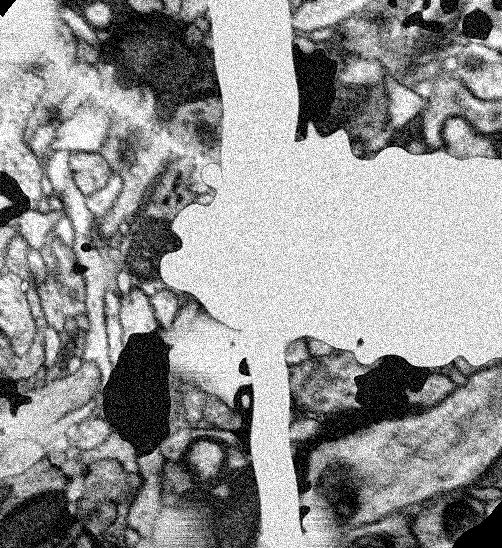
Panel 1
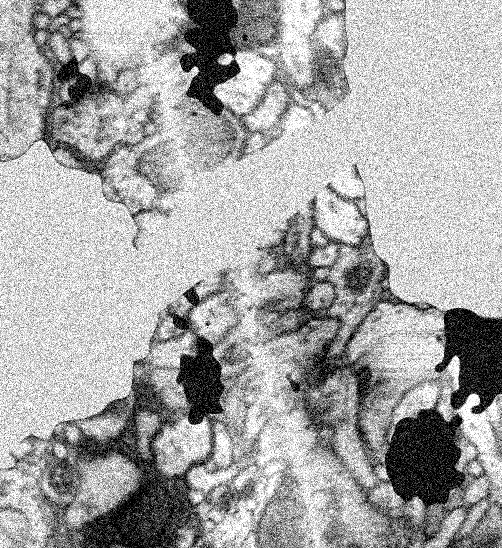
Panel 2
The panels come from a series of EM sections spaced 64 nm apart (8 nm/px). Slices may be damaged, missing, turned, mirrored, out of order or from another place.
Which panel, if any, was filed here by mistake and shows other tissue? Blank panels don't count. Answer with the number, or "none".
none

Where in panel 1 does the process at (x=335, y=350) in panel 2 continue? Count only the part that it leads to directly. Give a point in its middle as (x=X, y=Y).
(x=149, y=261)

